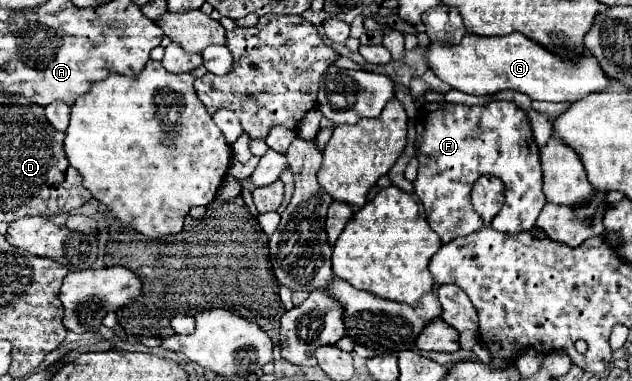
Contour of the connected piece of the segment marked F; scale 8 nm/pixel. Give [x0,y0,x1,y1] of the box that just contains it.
[414,101,546,243]

